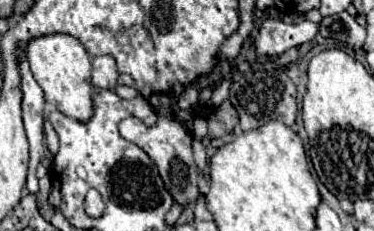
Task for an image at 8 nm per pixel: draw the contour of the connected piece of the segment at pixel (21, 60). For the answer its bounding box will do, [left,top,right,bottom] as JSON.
[17,47,45,193]

